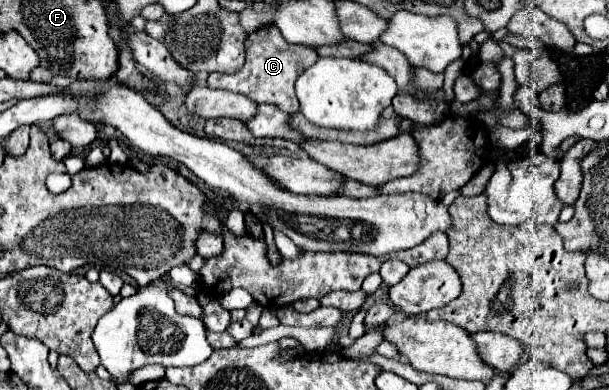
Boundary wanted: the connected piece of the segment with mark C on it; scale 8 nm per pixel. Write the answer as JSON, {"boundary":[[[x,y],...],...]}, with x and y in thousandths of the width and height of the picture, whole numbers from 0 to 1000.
{"boundary":[[[438,62],[406,97],[406,149],[402,169],[389,179],[386,190],[343,190],[343,226],[369,226],[379,236],[392,236],[409,246],[412,256],[425,267],[452,267],[465,287],[484,292],[491,282],[491,256],[484,246],[481,215],[491,200],[494,185],[504,179],[504,169],[517,164],[524,154],[524,138],[514,123],[491,123],[484,113],[471,113],[452,62]]]}

